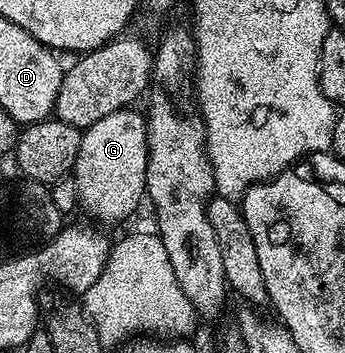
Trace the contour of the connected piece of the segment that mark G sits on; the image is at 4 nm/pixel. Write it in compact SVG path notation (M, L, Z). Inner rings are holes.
M123 110L108 114L108 118L100 118L100 122L92 122L83 131L80 138L80 154L76 154L72 179L78 191L78 204L90 216L103 220L106 224L114 224L117 220L126 220L142 204L146 193L146 118L141 111Z

